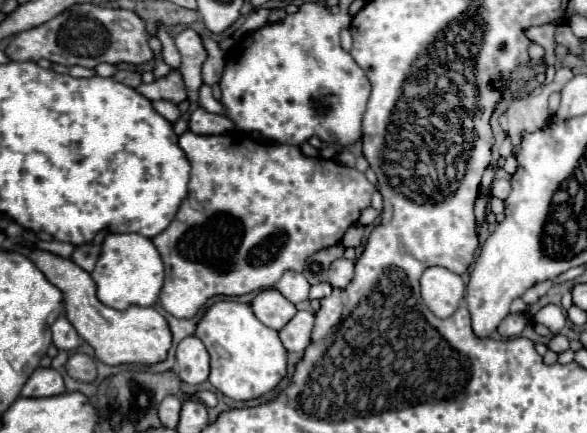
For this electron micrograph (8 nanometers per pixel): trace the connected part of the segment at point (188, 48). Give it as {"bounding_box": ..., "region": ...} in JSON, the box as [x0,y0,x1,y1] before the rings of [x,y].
{"bounding_box":[175,28,207,100],"region":[[[187,28],[175,36],[175,44],[183,58],[181,72],[183,72],[187,90],[189,90],[189,100],[197,100],[197,90],[203,84],[201,82],[201,64],[205,62],[205,56],[207,56],[207,52],[203,50],[203,44],[201,44],[201,36],[197,32],[193,32],[191,28]]]}

